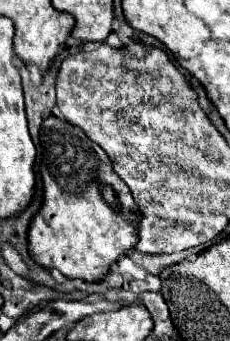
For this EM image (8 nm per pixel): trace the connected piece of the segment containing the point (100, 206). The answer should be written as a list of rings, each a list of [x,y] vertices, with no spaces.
[[[51,115],[51,117],[47,117],[47,119],[43,121],[41,135],[45,137],[45,139],[41,139],[41,143],[43,143],[43,147],[45,147],[45,155],[43,155],[43,159],[41,159],[41,177],[43,177],[45,193],[43,193],[43,207],[41,207],[41,211],[39,211],[39,213],[33,217],[33,221],[31,221],[31,229],[29,229],[29,253],[31,253],[33,261],[39,263],[41,267],[45,267],[45,269],[53,269],[53,267],[55,267],[57,271],[61,271],[61,273],[63,273],[65,277],[69,277],[69,279],[101,281],[101,279],[109,273],[111,265],[115,265],[115,263],[119,261],[119,257],[127,255],[127,253],[135,247],[135,243],[137,243],[137,239],[139,239],[139,237],[137,237],[137,227],[135,227],[135,223],[139,223],[139,211],[135,211],[135,201],[133,201],[133,197],[131,197],[131,191],[129,191],[129,187],[123,183],[123,179],[119,179],[117,173],[113,171],[107,153],[105,153],[99,145],[95,145],[79,127],[69,125],[69,123],[63,123],[63,121],[59,121],[57,117]]]

